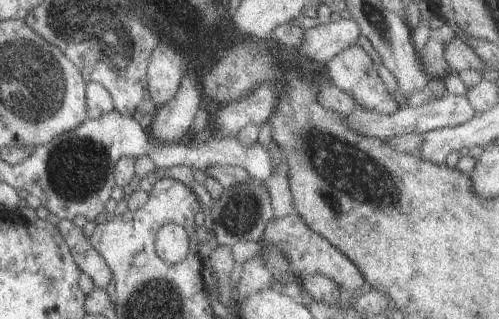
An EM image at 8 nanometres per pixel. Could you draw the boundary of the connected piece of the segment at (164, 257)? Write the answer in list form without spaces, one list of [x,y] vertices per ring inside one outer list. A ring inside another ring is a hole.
[[[163,223],[155,231],[155,255],[167,265],[175,265],[189,255],[189,237],[185,229],[175,223]]]

